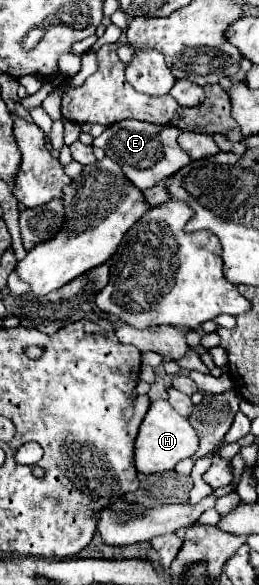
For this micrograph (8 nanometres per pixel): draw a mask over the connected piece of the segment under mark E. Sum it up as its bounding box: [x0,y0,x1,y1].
[93,118,191,190]

